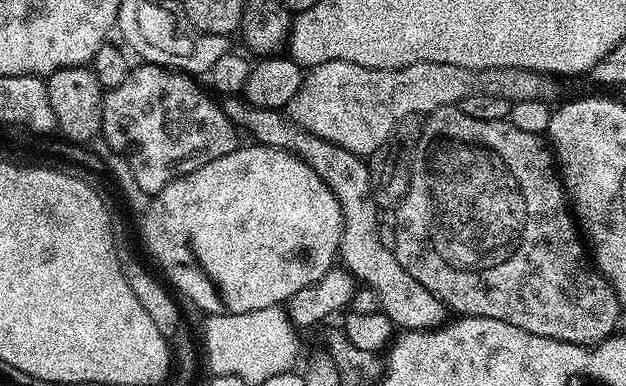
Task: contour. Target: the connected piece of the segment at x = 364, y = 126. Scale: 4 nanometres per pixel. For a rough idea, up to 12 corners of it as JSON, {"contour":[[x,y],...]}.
{"contour":[[332,61],[301,78],[298,130],[368,155],[467,95],[552,102],[527,67]]}

